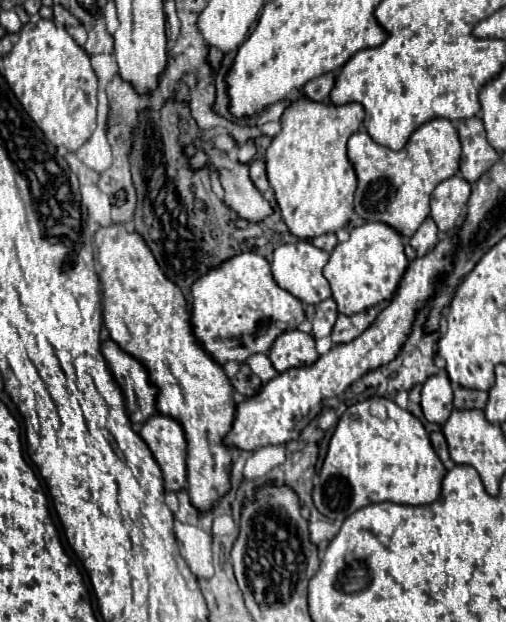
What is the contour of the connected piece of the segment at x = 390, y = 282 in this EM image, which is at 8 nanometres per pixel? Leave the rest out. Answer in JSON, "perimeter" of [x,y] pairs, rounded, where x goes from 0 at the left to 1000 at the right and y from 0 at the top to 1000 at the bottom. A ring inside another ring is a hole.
{"perimeter":[[[733,355],[690,371],[690,384],[666,391],[658,400],[638,442],[658,465],[658,481],[670,503],[698,506],[717,497],[729,497],[761,481],[773,481],[796,449],[796,439],[808,429],[808,416],[796,404],[796,381],[777,365]]]}

